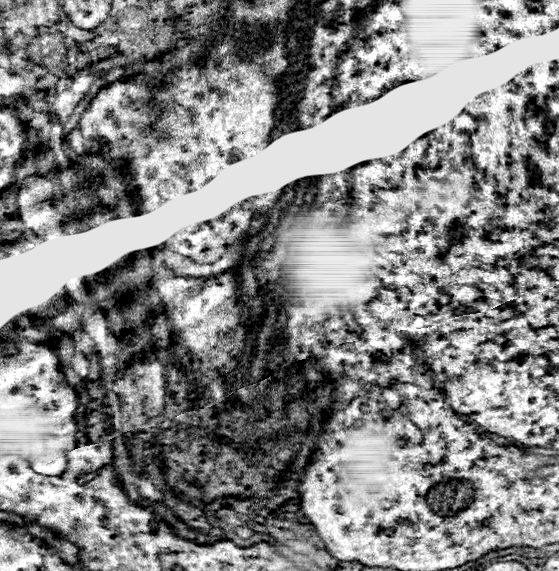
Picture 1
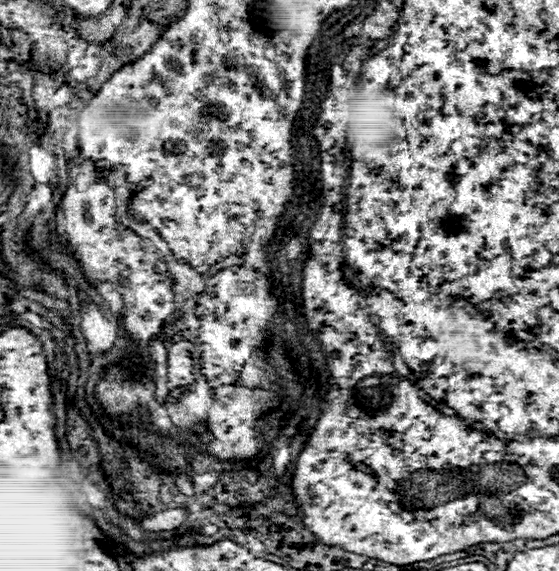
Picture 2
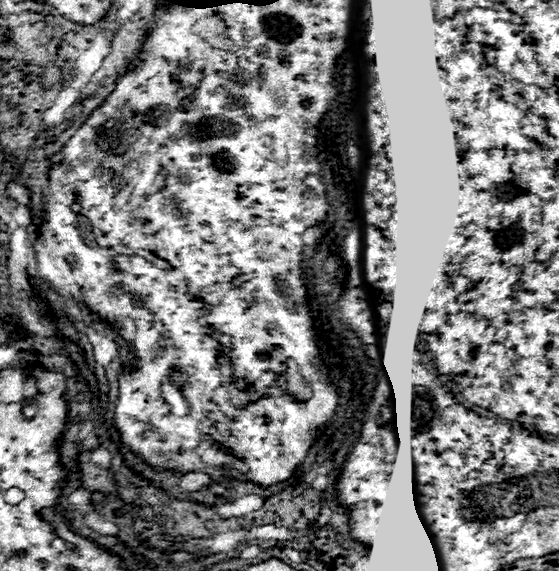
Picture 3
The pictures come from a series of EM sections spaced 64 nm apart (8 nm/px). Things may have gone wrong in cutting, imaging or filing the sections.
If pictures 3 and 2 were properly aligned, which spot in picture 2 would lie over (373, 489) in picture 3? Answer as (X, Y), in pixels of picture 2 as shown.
(339, 482)

